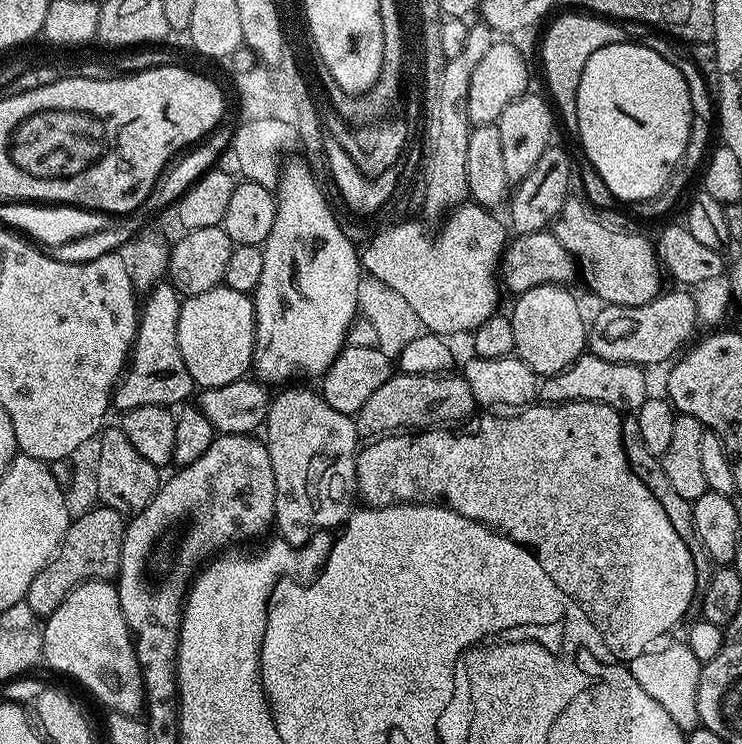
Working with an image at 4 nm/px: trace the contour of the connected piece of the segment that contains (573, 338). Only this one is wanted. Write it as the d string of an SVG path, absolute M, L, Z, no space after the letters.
M563 284L534 286L530 290L519 293L515 297L516 305L510 309L512 325L514 326L515 355L519 356L522 362L526 362L526 366L530 366L530 370L534 370L534 374L538 378L547 378L558 374L562 370L566 370L566 366L570 366L577 358L585 355L588 328L586 327L586 320L584 324L584 316L580 313L580 304L576 301L576 296L571 292L572 290L571 287Z

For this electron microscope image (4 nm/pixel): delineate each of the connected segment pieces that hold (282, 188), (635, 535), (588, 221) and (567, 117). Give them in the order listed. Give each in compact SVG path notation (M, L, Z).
M285 163L274 189L276 221L262 245L262 274L260 284L252 296L256 308L256 349L252 355L251 371L255 379L265 385L296 382L299 376L323 377L334 358L346 346L349 332L358 316L358 286L362 279L362 265L358 248L340 229L326 197L320 193L312 172L304 164Z
M575 400L574 402L566 402L565 404L545 404L543 402L533 403L531 406L525 406L515 414L504 414L508 416L480 416L475 417L476 424L469 423L468 429L465 432L444 432L448 430L420 430L415 434L389 434L373 439L371 442L359 449L356 458L356 482L359 484L364 496L368 496L368 500L392 500L394 498L412 498L413 500L427 500L430 502L447 502L449 505L455 506L457 511L462 515L480 516L481 522L488 524L496 524L498 530L503 530L508 537L514 542L518 542L523 548L528 548L538 558L538 562L542 562L542 570L546 570L546 574L550 574L550 578L554 582L554 586L560 589L569 596L574 602L578 602L578 606L590 618L590 622L594 622L594 626L602 634L602 638L606 642L606 646L615 654L616 659L621 662L630 662L634 657L640 656L646 652L646 645L650 639L657 637L658 634L668 634L673 631L675 624L683 618L688 612L688 607L697 599L698 593L696 591L696 571L694 570L694 558L690 554L690 550L686 546L686 542L682 542L682 538L678 538L678 533L674 531L674 525L670 523L670 518L666 518L666 510L662 510L662 506L658 506L658 498L654 498L654 494L650 494L650 490L642 482L642 478L638 478L634 474L634 470L628 465L628 459L624 453L624 443L622 442L622 434L620 433L620 421L622 419L621 413L616 409L599 404L598 402L586 402L585 400Z
M569 198L562 206L562 210L552 221L550 230L558 238L562 246L571 254L578 269L579 279L584 279L584 284L597 296L601 305L607 306L642 306L650 302L655 296L660 295L662 285L660 276L662 269L659 260L656 259L656 246L651 239L639 236L636 232L619 232L608 224L603 224L598 217L592 216L592 212L576 198Z
M568 10L565 13L544 32L544 41L540 44L540 64L544 67L547 95L559 119L561 116L565 126L572 130L578 122L578 82L582 82L582 70L586 70L586 62L590 62L592 55L602 50L602 46L625 43L629 39L629 29L623 23L587 12Z

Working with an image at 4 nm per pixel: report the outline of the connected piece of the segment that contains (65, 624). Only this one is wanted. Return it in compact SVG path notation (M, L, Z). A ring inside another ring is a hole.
M87 580L79 584L69 596L43 621L42 635L44 640L43 663L49 664L56 672L64 676L73 676L80 680L84 688L89 688L102 703L105 709L135 716L144 708L144 683L136 657L136 645L128 630L128 623L122 614L118 602L118 590L115 583L106 580Z

